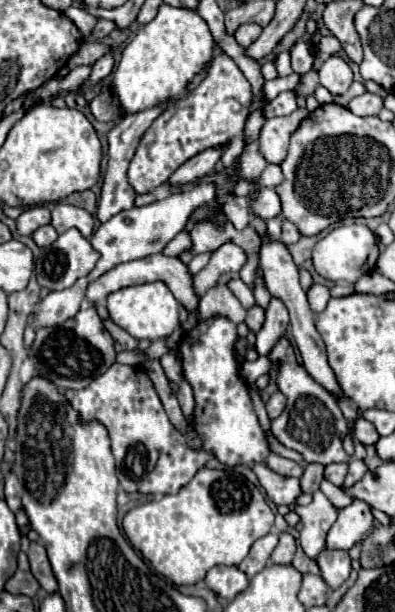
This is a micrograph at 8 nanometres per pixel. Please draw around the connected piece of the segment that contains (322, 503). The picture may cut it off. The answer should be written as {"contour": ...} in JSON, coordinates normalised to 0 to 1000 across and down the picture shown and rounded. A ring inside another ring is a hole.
{"contour":[[[805,802],[780,828],[749,828],[744,835],[759,842],[770,858],[759,868],[759,891],[780,910],[800,913],[825,891],[825,874],[856,845],[856,832],[815,802]]]}

